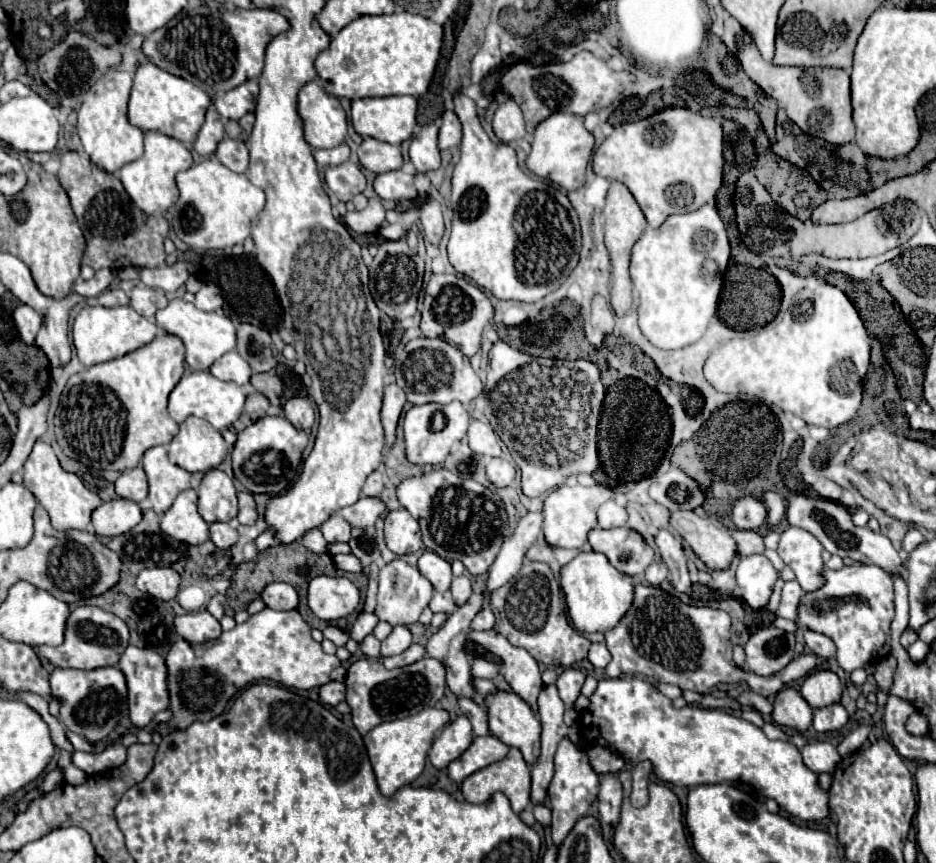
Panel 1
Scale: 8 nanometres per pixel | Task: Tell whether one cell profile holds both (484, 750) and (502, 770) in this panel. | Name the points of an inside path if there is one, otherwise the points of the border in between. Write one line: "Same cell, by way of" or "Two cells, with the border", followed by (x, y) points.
Two cells, with the border (459, 786), (475, 771), (484, 769), (504, 759), (510, 747)

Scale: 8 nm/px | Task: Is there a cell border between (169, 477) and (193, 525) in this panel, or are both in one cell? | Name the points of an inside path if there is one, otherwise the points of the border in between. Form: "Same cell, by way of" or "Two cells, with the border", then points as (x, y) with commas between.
Two cells, with the border (160, 516), (171, 508), (179, 493), (194, 487)

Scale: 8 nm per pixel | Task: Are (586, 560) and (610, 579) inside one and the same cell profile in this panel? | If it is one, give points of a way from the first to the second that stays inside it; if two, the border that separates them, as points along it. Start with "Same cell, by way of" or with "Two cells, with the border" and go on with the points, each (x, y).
Same cell, by way of (597, 568)

